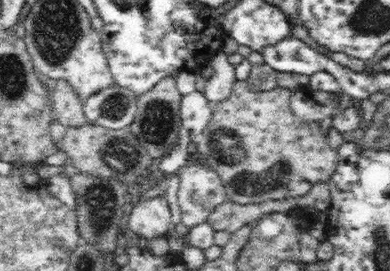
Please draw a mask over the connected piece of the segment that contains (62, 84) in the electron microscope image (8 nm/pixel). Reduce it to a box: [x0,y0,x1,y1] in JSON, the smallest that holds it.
[51,78,86,126]

